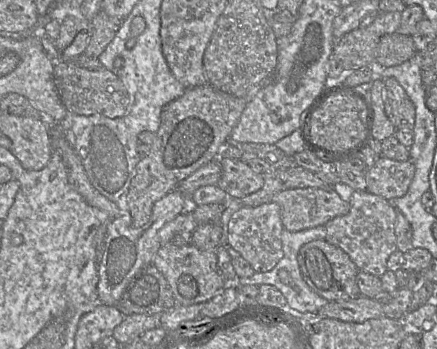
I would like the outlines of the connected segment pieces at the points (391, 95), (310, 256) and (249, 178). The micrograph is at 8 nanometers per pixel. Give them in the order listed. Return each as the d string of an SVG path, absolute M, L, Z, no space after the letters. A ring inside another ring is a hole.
M393 77L384 79L385 113L396 129L413 130L415 106L405 89Z
M325 239L304 244L299 249L297 261L307 285L328 301L352 300L361 296L356 282L359 269L342 249L328 243Z
M219 158L222 174L217 183L230 198L242 199L260 190L264 185L263 174L255 172L238 159Z

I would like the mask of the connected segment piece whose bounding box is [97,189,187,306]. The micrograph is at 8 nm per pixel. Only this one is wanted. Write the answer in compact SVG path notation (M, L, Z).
M177 189L169 192L154 203L149 221L142 227L135 228L132 226L127 194L122 194L119 197L115 202L119 209L119 214L109 221L103 249L99 253L97 293L100 303L115 306L134 275L145 265L152 263L160 248L160 229L184 211L186 198Z

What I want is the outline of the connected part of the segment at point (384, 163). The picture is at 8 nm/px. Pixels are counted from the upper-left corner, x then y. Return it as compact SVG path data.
M380 156L366 174L367 191L387 200L404 196L415 175L411 160L397 161Z

